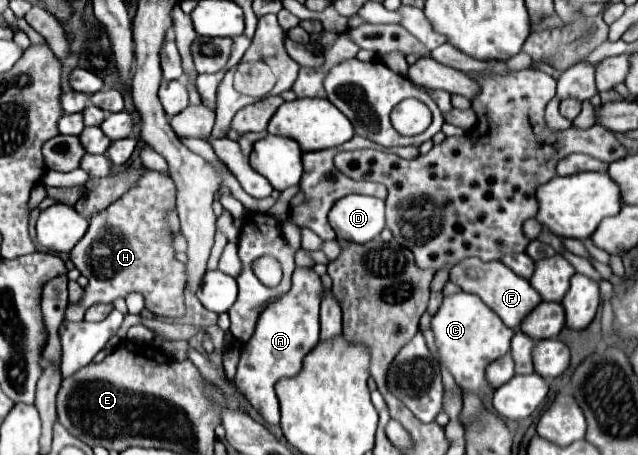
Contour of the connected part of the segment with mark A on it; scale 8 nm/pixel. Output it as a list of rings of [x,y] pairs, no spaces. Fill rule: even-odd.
[[[295,268],[291,290],[259,316],[255,334],[243,346],[235,382],[245,392],[249,404],[261,412],[267,424],[279,424],[279,404],[275,382],[283,376],[295,376],[301,370],[303,358],[319,342],[319,304],[323,282],[313,268]]]

